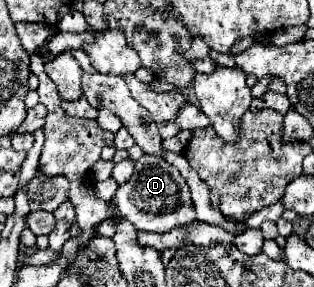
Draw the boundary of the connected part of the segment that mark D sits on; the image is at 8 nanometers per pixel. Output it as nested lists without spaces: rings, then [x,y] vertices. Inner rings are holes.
[[[148,154],[136,160],[134,164],[136,168],[132,180],[120,186],[114,196],[114,202],[126,220],[130,220],[138,230],[156,232],[156,234],[170,232],[180,224],[196,220],[196,210],[190,198],[188,184],[184,182],[176,166],[168,164],[160,156],[148,156]]]

